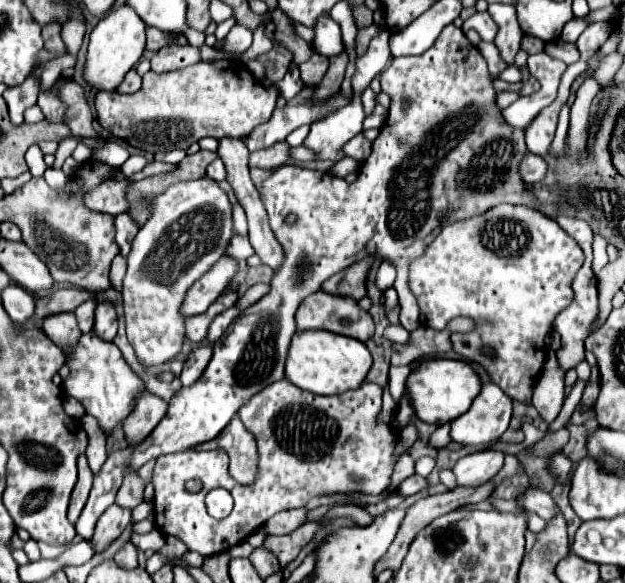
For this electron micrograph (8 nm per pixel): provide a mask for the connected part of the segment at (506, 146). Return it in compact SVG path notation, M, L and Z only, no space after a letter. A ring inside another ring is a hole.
M445 25L435 45L427 49L423 55L393 59L391 65L381 73L381 89L391 95L389 117L383 123L379 137L373 141L373 151L363 161L357 179L353 183L347 183L345 179L339 179L327 171L313 171L297 165L281 165L269 169L269 177L261 183L259 195L269 215L269 225L277 235L279 243L285 247L283 265L287 265L287 273L279 277L275 273L269 295L259 299L255 305L243 311L241 317L233 321L227 335L223 335L223 339L215 343L213 357L207 369L203 371L203 375L191 387L183 387L181 395L177 395L177 399L169 403L169 409L161 419L159 427L153 429L153 435L149 435L149 439L145 439L145 443L141 443L141 447L133 451L133 455L131 451L119 449L107 457L101 473L93 481L93 489L85 505L85 511L81 513L75 525L77 533L83 539L89 539L93 535L95 523L101 517L101 513L115 503L115 495L121 485L121 475L125 473L125 459L133 459L133 467L139 469L149 459L157 459L169 453L189 451L201 443L215 439L225 429L225 425L233 419L233 415L239 411L241 405L245 405L253 395L257 395L269 383L275 383L285 377L283 369L285 369L287 351L291 345L291 337L297 331L295 311L305 297L321 289L321 283L325 279L343 271L345 267L363 261L365 257L375 257L377 261L393 263L393 267L397 269L395 291L399 293L399 305L401 305L399 321L407 331L415 331L419 327L419 307L407 285L407 267L411 257L407 255L407 247L411 247L415 241L429 237L441 225L443 217L449 211L447 191L455 189L455 193L459 193L457 219L479 215L481 211L487 211L489 207L495 207L499 203L539 207L539 201L535 201L533 191L527 189L527 183L519 173L519 165L527 155L525 131L509 127L505 123L503 113L497 107L497 91L493 87L487 61L481 55L481 51L463 35L461 29L457 29L455 25ZM403 99L409 99L407 111L401 109ZM289 213L295 213L299 217L295 225L285 225L285 215Z

